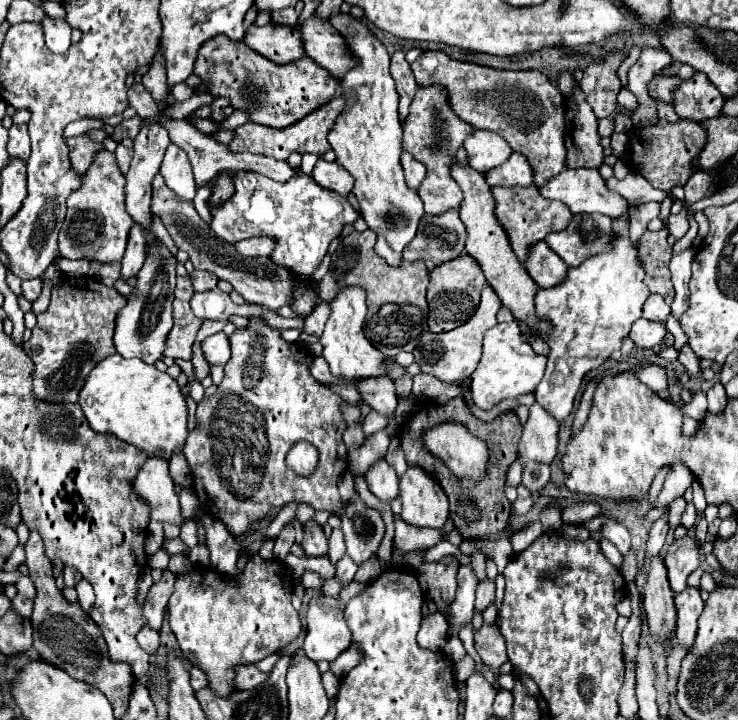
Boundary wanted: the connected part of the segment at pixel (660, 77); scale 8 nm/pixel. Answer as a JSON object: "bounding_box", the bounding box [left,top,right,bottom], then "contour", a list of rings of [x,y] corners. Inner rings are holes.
{"bounding_box":[648,72,680,104],"contour":[[[662,72],[656,74],[656,78],[652,82],[648,82],[648,92],[654,100],[660,102],[668,102],[672,104],[672,94],[676,90],[676,86],[680,86],[680,78],[672,78],[672,76],[664,76]]]}

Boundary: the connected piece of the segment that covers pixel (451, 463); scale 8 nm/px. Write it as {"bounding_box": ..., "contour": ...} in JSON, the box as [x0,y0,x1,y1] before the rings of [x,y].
{"bounding_box":[422,422,488,482],"contour":[[[444,422],[422,432],[424,448],[440,458],[458,480],[480,482],[486,474],[488,448],[486,444],[466,432],[462,424]]]}

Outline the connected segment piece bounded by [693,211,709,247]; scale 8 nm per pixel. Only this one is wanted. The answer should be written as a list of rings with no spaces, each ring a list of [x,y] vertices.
[[[702,211],[694,214],[694,218],[699,225],[699,230],[696,238],[693,241],[693,246],[700,246],[709,230],[709,222]]]

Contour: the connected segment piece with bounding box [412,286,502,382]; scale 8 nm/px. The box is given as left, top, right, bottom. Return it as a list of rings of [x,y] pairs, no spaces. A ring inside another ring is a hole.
[[[486,286],[482,290],[482,300],[474,312],[474,316],[464,322],[462,326],[450,330],[450,332],[442,332],[442,334],[434,334],[434,332],[424,332],[418,346],[412,350],[414,354],[414,362],[420,366],[420,370],[424,374],[430,374],[442,382],[460,382],[460,380],[468,380],[472,370],[476,370],[476,364],[480,362],[480,354],[482,354],[482,336],[488,328],[492,328],[496,324],[496,312],[500,308],[500,300],[496,296],[496,292],[492,290],[492,286]]]

